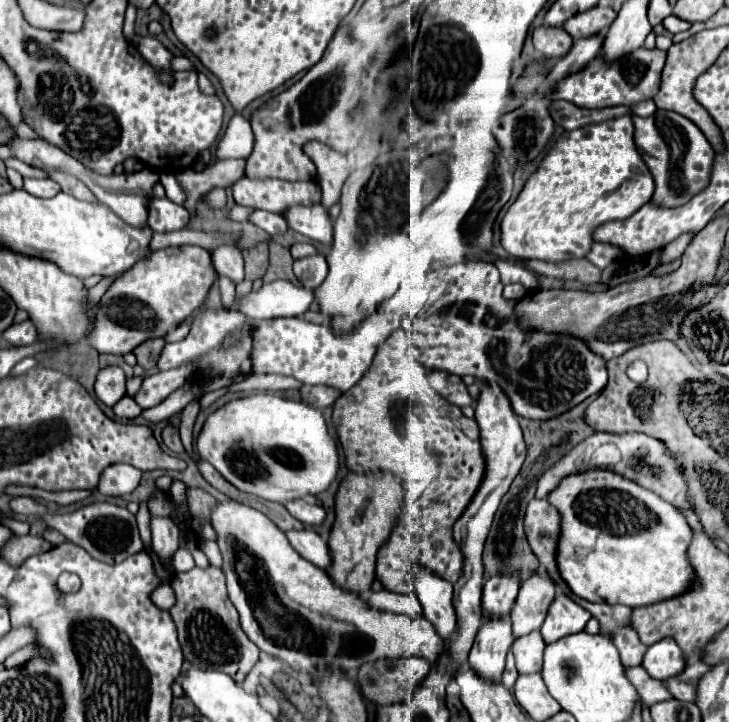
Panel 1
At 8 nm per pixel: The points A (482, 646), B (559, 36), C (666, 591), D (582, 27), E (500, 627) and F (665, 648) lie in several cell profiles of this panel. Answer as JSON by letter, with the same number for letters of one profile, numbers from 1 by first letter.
{"A":1,"B":2,"C":3,"D":4,"E":1,"F":5}

